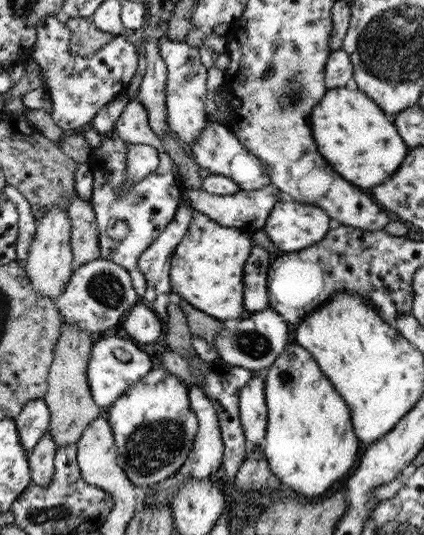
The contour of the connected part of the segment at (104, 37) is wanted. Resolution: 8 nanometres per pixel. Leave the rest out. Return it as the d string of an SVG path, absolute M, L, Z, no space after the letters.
M91 17L65 18L65 23L73 32L70 39L71 52L81 57L98 53L115 37L95 27Z

